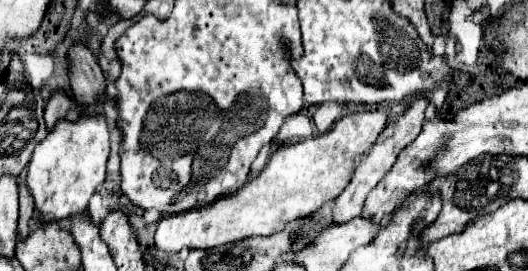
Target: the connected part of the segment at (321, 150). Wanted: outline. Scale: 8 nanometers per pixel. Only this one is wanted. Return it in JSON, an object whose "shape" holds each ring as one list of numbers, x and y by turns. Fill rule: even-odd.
{"shape":[[366,110,356,116,346,114,328,132,278,148,264,170,236,194,218,198,210,206,162,218,154,236,156,248,166,254,178,254,182,248,214,248,242,240,244,236,268,236,268,232,282,228,290,220,314,214,346,188,354,158,376,142,384,126,386,112,382,110]]}

